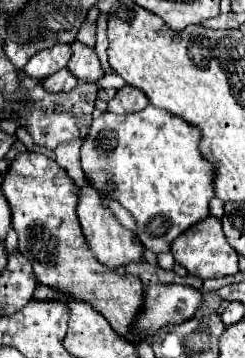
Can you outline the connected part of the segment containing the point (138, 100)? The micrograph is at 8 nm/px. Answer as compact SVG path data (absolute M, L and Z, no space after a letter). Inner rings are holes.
M125 85L109 101L109 111L111 113L119 113L119 115L125 115L125 113L137 113L137 111L145 109L147 105L149 105L149 101L147 101L147 97L145 97L143 91Z

